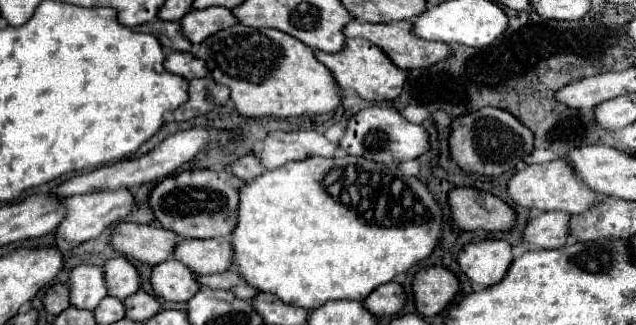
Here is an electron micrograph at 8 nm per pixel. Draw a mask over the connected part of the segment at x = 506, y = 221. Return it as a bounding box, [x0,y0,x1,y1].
[448,187,516,233]

